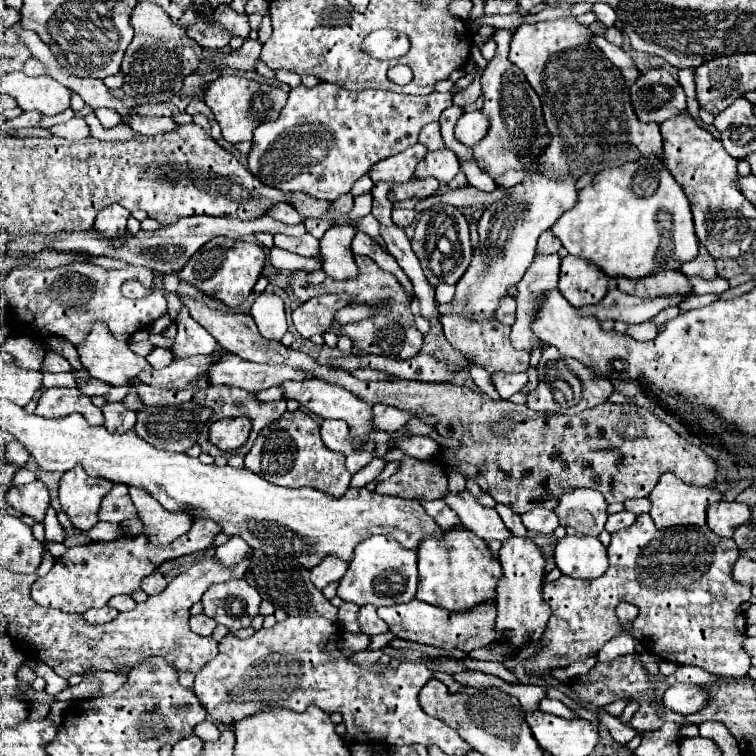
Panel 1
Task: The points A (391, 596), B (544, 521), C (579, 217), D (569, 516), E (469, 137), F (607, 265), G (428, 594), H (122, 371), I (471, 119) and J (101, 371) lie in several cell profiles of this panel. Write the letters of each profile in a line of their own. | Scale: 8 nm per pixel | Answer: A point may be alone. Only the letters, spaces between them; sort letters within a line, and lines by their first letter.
A
B
C F
D
E I
G
H J

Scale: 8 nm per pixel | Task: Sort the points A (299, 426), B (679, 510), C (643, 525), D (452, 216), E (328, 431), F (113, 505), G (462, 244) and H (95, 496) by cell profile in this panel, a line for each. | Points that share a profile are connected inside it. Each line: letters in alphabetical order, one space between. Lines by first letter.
A
B
C
D G
E
F
H

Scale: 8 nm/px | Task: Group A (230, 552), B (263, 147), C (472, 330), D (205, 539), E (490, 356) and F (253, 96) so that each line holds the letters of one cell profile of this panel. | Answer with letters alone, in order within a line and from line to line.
A
B
C E
D
F

